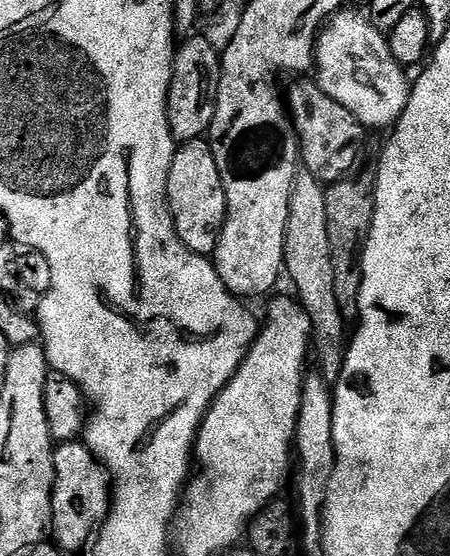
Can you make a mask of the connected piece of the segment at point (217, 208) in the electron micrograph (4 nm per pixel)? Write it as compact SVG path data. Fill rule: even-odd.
M188 143L183 146L184 157L172 162L170 179L168 180L168 203L172 207L172 218L176 224L178 235L184 245L196 253L212 255L216 252L216 244L224 221L228 218L226 191L222 187L222 179L218 175L218 163L214 155L203 144Z

